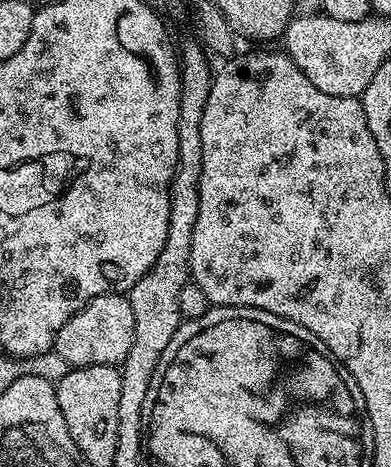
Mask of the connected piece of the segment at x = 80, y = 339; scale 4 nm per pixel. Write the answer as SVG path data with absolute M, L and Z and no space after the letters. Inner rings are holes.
M107 293L86 303L86 307L82 307L82 311L74 314L70 323L58 331L54 352L62 355L69 367L119 366L126 359L126 351L130 351L130 343L134 343L134 307L130 307L125 294Z

